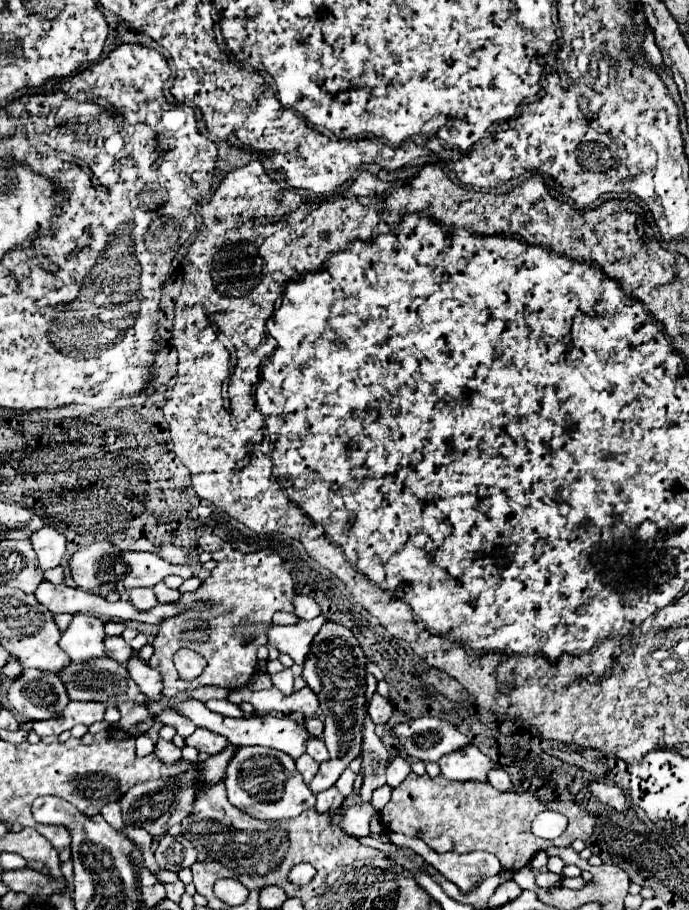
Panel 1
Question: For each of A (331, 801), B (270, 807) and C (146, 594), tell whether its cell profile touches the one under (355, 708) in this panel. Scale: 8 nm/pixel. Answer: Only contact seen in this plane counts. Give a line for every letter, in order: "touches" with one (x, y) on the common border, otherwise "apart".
A: touches (324, 789)
B: touches (311, 790)
C: apart

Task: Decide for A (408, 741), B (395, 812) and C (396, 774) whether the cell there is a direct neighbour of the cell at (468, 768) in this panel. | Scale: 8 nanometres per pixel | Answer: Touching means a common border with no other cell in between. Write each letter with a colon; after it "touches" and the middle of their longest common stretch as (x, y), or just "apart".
A: touches (453, 752)
B: touches (462, 781)
C: apart

